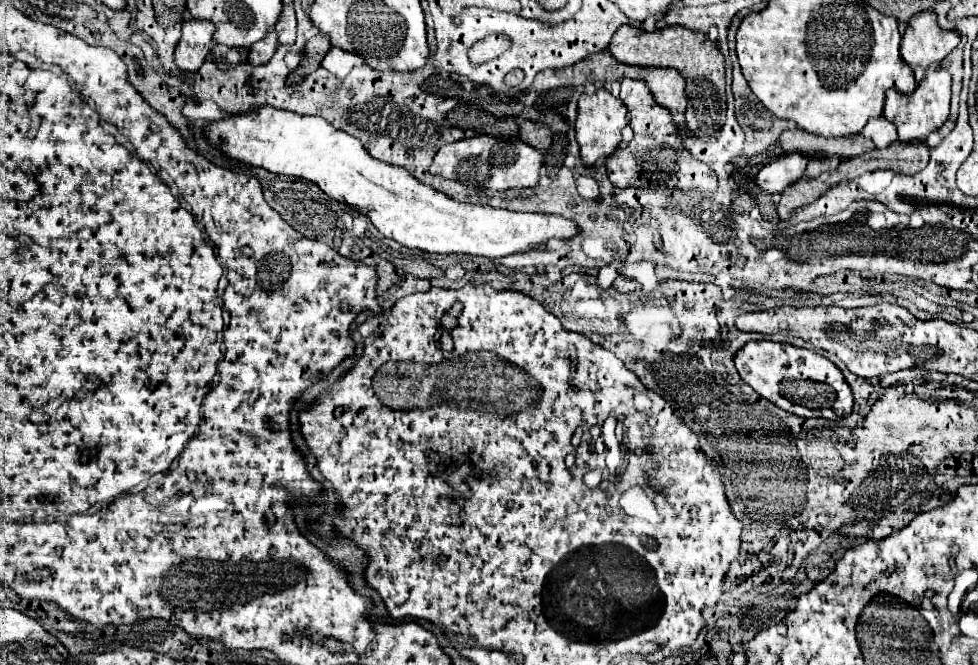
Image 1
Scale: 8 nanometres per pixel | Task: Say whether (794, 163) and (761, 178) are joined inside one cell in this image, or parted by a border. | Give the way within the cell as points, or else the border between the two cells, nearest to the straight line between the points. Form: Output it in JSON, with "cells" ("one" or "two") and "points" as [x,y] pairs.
{"cells":"one","points":[[777,169]]}

